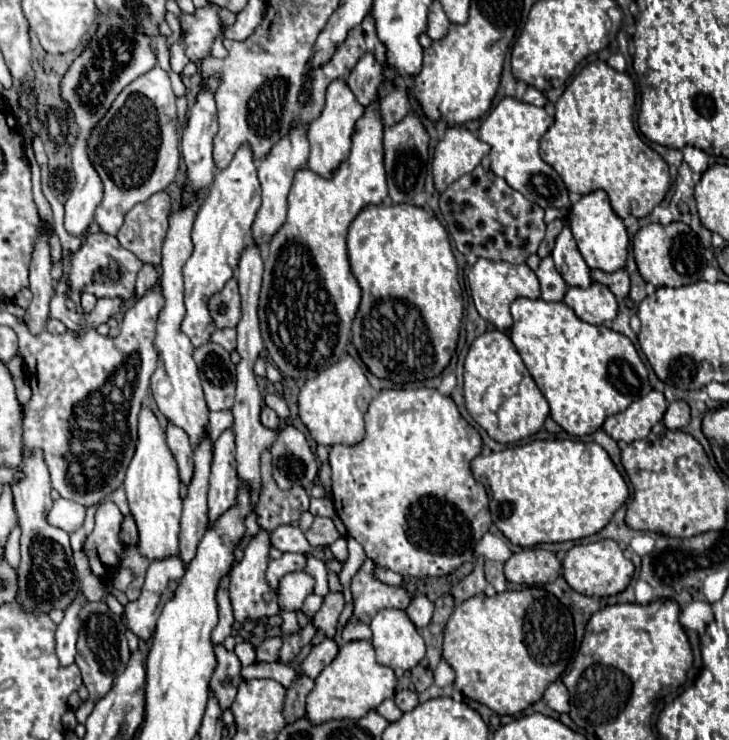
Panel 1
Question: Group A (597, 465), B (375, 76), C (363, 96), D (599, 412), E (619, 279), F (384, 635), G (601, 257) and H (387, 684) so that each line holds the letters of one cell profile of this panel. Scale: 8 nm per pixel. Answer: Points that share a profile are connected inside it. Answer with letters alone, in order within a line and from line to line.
A
B C
D
E
F
G
H

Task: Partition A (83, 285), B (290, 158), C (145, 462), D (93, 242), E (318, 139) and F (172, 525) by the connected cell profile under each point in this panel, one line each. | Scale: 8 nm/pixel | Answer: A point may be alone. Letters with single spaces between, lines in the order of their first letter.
A D
B
C F
E

